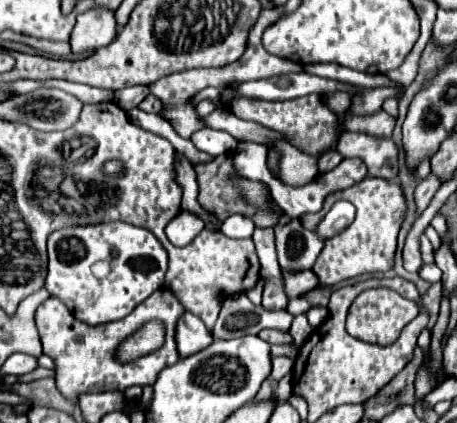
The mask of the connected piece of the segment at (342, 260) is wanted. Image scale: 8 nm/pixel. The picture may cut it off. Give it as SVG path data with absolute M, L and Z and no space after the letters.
M366 176L362 182L334 194L336 200L348 200L356 206L356 220L344 232L332 236L314 264L314 274L322 286L334 286L346 278L354 278L368 272L386 272L394 264L396 238L406 212L402 190L396 182L384 178Z

